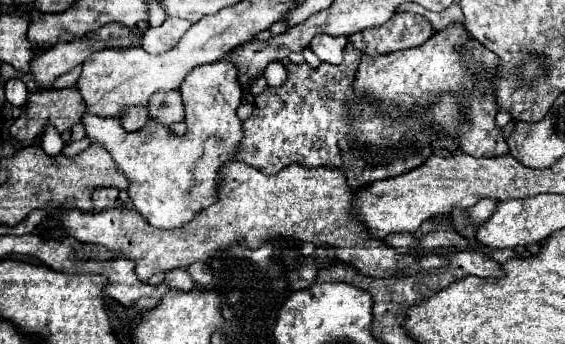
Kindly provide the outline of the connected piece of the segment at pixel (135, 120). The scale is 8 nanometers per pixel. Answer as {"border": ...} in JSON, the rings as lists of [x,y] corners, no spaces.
{"border":[[[133,107],[128,110],[127,114],[119,116],[123,120],[121,126],[125,128],[125,132],[139,132],[139,130],[143,130],[149,117],[147,107]]]}

